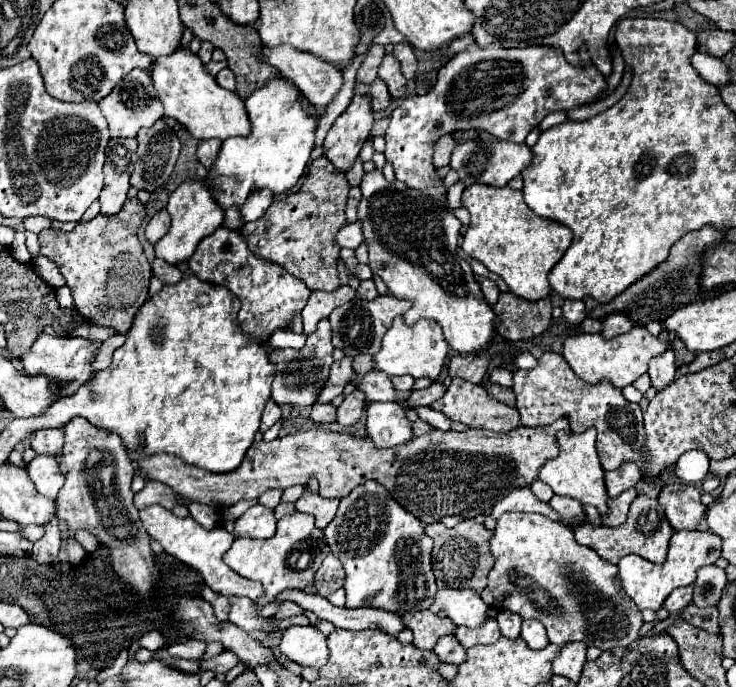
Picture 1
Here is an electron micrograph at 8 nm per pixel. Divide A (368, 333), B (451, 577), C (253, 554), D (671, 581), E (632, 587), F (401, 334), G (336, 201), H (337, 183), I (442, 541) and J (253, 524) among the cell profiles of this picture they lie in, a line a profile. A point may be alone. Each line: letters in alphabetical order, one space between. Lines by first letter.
A
B I
C
D E
F
G H
J

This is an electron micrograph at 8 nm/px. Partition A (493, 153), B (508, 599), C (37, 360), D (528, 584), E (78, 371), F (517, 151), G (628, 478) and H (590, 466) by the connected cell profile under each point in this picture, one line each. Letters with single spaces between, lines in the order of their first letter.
A F
B D
C E
G
H

